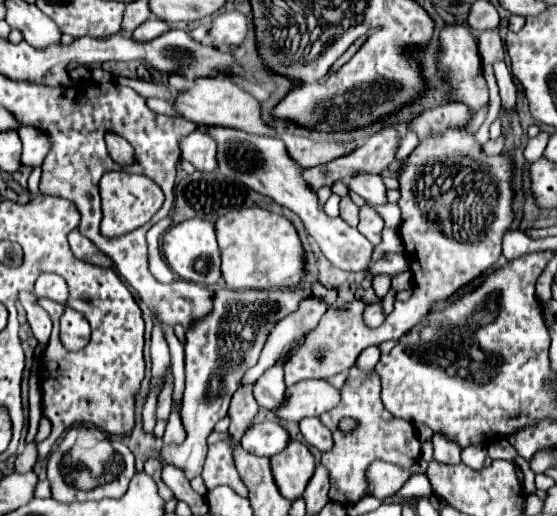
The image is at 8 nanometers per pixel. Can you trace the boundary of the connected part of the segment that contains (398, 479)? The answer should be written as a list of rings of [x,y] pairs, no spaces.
[[[374,461],[368,469],[370,495],[374,495],[378,499],[386,499],[386,497],[394,495],[396,491],[400,491],[400,487],[408,481],[408,477],[412,473],[424,473],[424,471],[426,471],[424,461],[412,465],[410,469],[402,469],[392,463],[384,463],[384,461]]]

